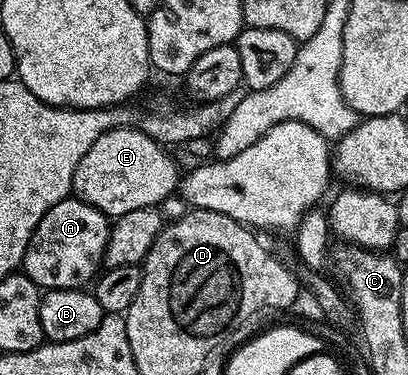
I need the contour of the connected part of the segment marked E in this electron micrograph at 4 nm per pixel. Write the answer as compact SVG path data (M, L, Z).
M136 128L112 130L87 151L75 168L72 193L99 212L120 216L139 208L157 208L165 198L174 197L179 171L168 149Z

